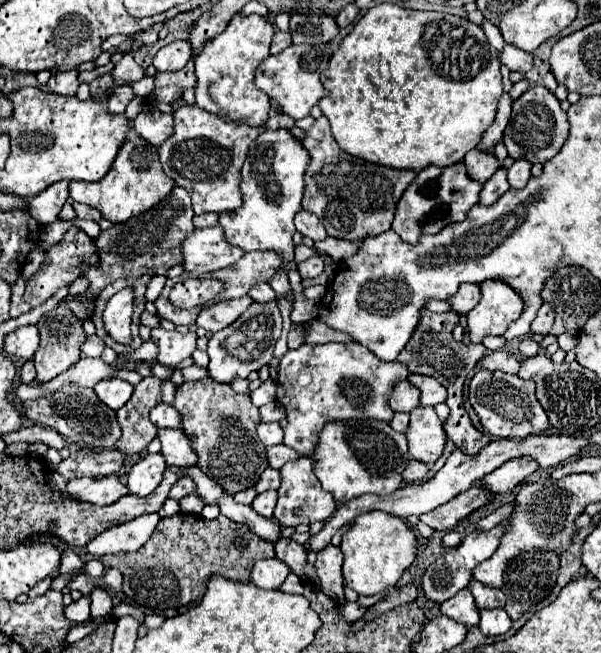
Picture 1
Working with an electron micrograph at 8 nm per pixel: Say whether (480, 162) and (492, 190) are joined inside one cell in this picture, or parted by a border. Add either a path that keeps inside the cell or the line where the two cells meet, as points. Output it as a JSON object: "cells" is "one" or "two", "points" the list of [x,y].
{"cells":"two","points":[[483,184],[501,166]]}

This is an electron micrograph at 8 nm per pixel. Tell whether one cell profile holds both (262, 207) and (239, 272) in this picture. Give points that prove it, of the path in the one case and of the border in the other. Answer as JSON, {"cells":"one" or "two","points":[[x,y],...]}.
{"cells":"two","points":[[245,252],[252,252],[257,250],[273,250],[273,252],[277,252],[277,254],[281,255],[281,268]]}

